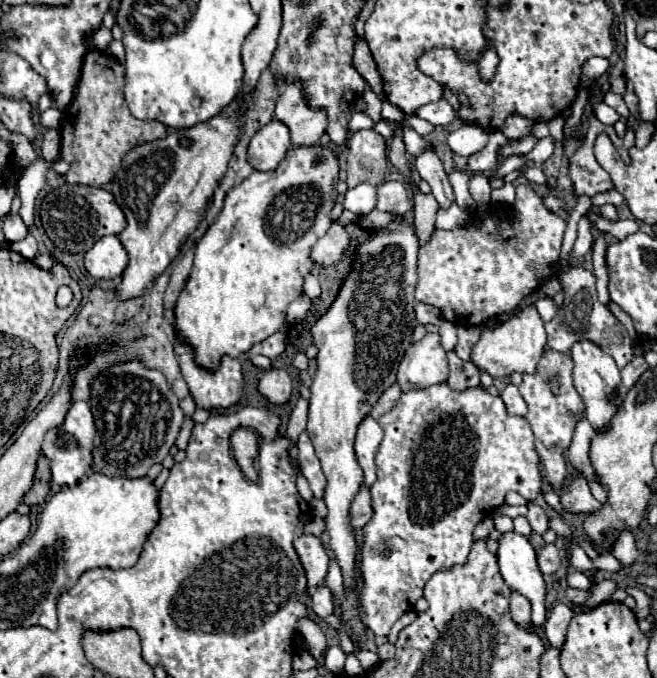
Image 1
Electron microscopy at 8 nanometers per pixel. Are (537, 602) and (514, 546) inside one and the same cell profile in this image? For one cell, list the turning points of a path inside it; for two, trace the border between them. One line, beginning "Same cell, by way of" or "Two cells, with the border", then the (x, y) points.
Same cell, by way of (525, 574)

